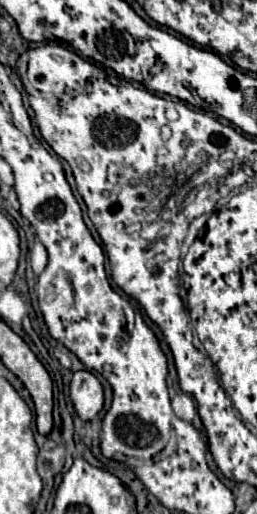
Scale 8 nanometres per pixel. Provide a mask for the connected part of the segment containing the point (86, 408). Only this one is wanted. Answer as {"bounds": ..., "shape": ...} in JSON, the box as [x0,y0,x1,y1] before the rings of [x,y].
{"bounds":[70,370,104,420],"shape":[[[88,370],[74,372],[70,382],[70,398],[82,420],[96,418],[104,406],[104,390],[100,380]]]}

